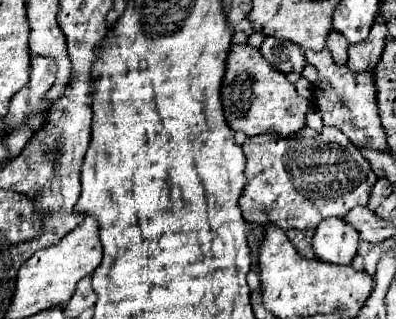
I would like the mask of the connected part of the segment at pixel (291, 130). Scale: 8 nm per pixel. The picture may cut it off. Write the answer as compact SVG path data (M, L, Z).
M232 45L228 55L228 69L222 83L222 103L226 121L234 131L244 131L248 137L262 133L278 133L280 137L288 137L298 133L306 125L306 109L308 101L300 97L294 85L282 75L274 71L270 63L260 55L260 51L252 45Z

